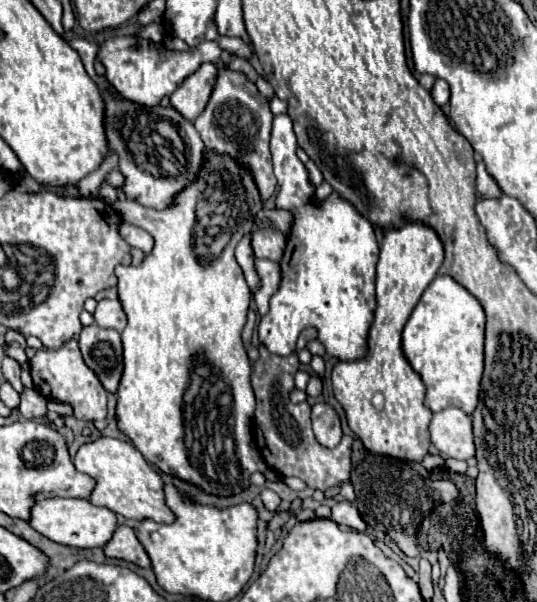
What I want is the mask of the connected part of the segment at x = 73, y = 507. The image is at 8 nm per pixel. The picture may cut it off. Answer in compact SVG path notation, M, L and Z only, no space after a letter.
M42 498L30 508L28 524L52 542L74 548L96 548L112 538L112 532L116 530L116 514L108 508L94 506L86 498Z

